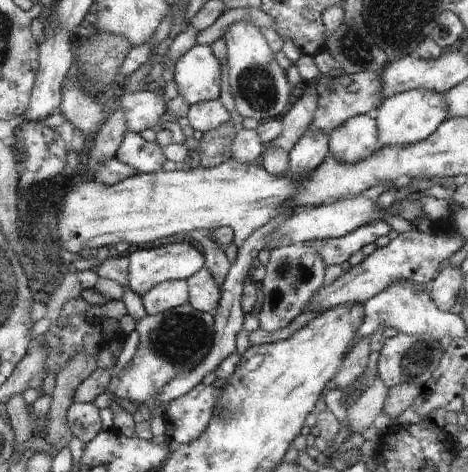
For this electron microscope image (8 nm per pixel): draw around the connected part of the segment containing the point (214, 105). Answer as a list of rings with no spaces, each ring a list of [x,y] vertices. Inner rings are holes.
[[[216,99],[204,101],[190,106],[188,120],[192,128],[201,133],[218,128],[221,124],[230,122],[230,114],[223,104]]]

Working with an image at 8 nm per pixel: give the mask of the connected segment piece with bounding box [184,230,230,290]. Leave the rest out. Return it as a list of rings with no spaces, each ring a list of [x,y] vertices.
[[[195,230],[184,239],[193,242],[198,247],[204,259],[202,266],[210,272],[221,290],[221,282],[225,279],[230,264],[224,256],[223,248],[217,247],[217,244],[212,242],[212,238],[208,238],[209,234],[210,232],[205,230]]]

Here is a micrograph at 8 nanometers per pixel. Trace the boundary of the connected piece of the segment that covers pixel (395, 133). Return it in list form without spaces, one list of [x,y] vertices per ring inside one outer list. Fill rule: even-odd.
[[[412,89],[381,100],[373,110],[377,141],[380,147],[403,147],[422,142],[429,137],[449,116],[443,101],[443,94],[431,90]]]

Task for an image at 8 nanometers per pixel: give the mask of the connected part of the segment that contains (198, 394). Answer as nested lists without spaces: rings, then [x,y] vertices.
[[[200,383],[189,393],[186,393],[178,402],[169,403],[164,414],[168,425],[168,430],[165,436],[170,438],[175,445],[194,442],[209,425],[217,400],[220,396],[221,390]]]

